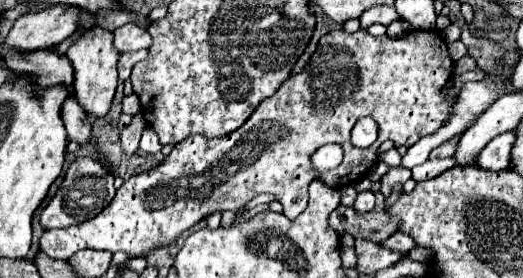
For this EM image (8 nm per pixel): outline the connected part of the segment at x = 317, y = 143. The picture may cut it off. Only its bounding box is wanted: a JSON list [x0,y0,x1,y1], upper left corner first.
[41,31,455,261]

